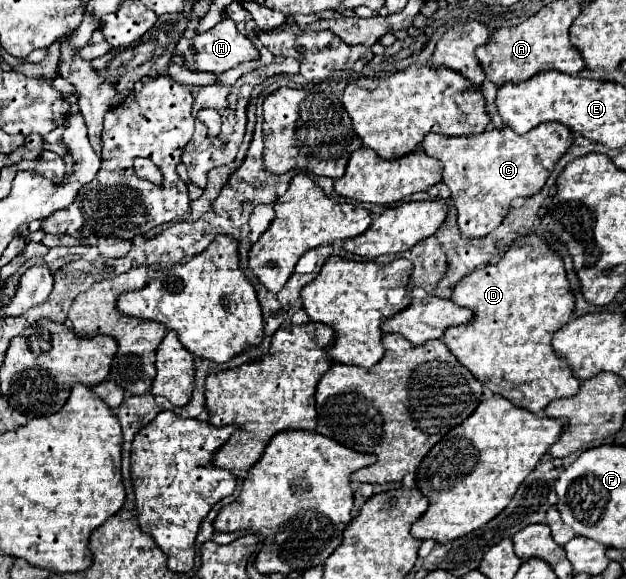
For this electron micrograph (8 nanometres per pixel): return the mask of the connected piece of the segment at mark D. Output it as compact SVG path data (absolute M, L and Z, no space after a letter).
M525 235L515 239L495 265L485 265L465 275L453 287L451 301L473 309L475 317L465 325L449 327L443 335L443 343L457 357L457 361L461 361L461 365L465 365L485 385L485 389L513 401L531 413L541 413L553 399L571 397L579 391L579 381L573 377L571 369L555 357L551 347L553 333L569 321L569 315L573 315L573 295L561 257L553 253L539 235Z

